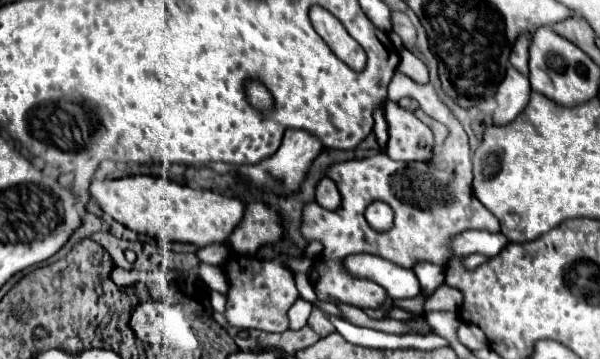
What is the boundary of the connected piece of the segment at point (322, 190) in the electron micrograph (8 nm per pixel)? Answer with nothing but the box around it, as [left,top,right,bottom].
[315,178,341,210]

